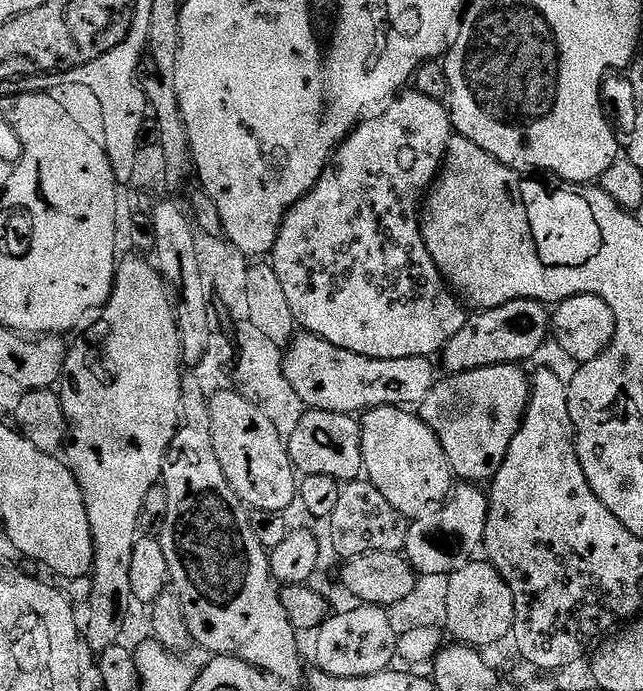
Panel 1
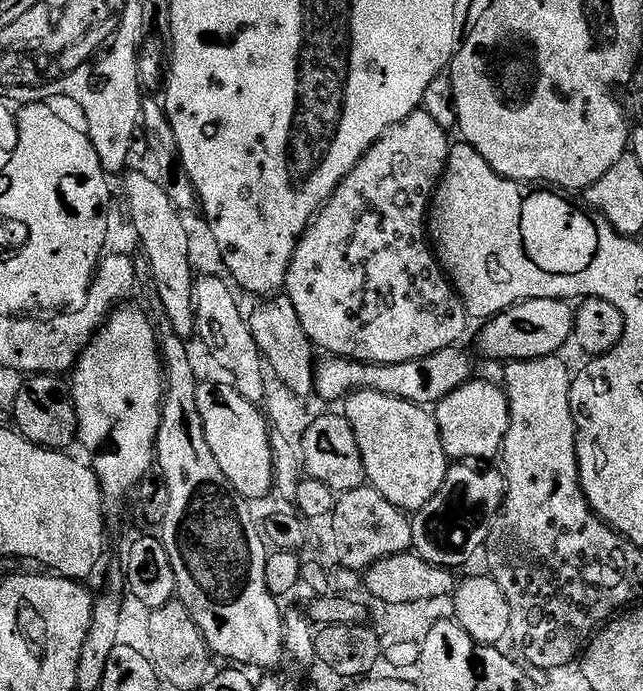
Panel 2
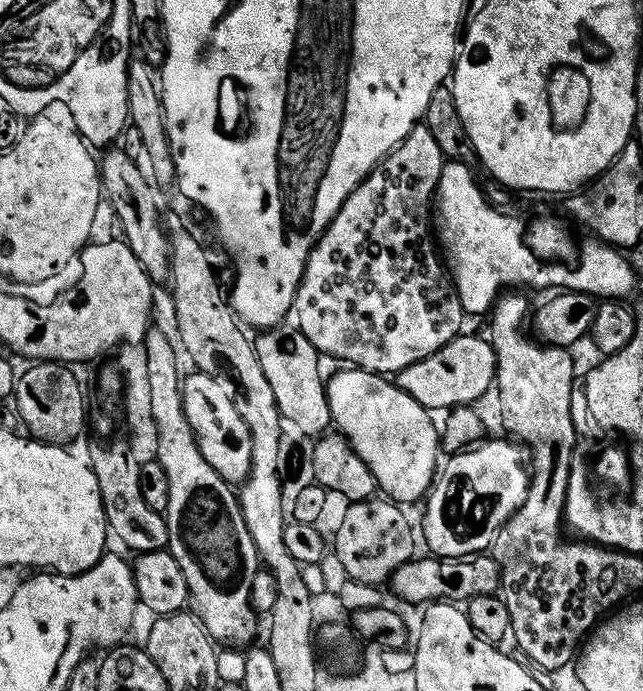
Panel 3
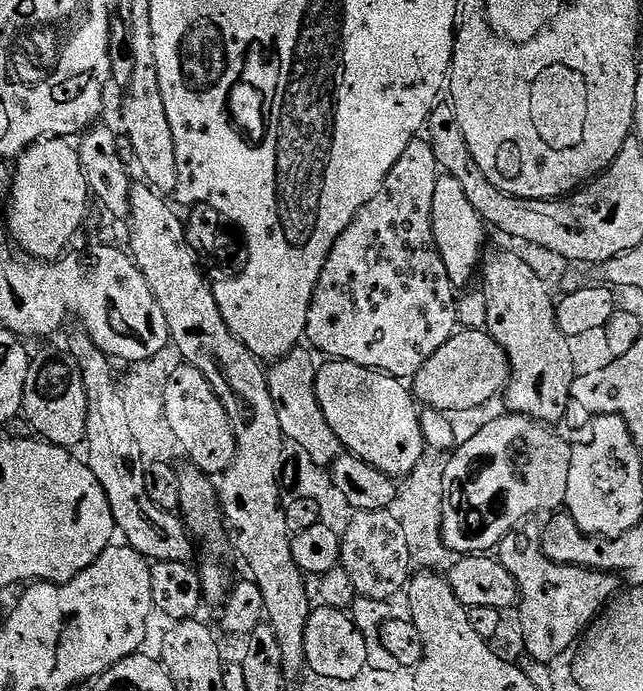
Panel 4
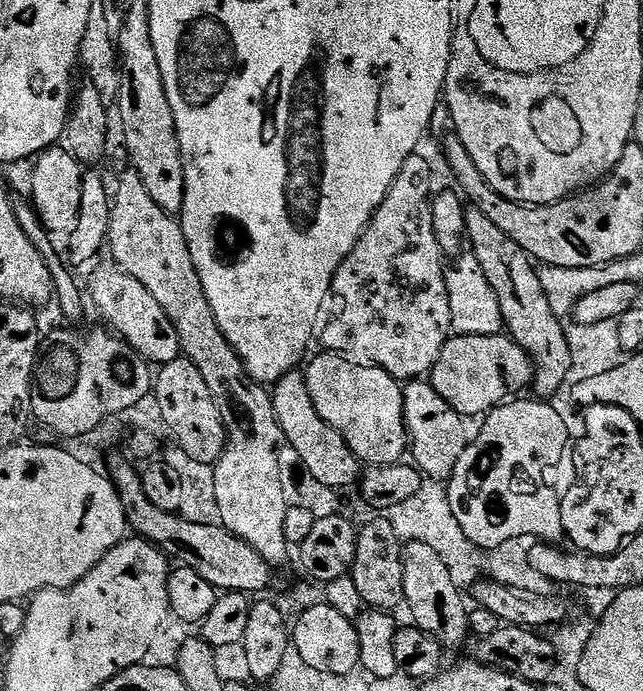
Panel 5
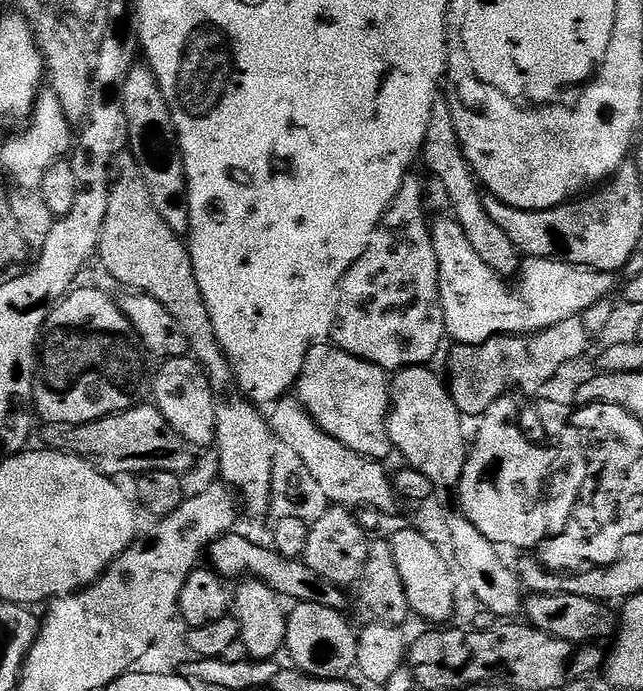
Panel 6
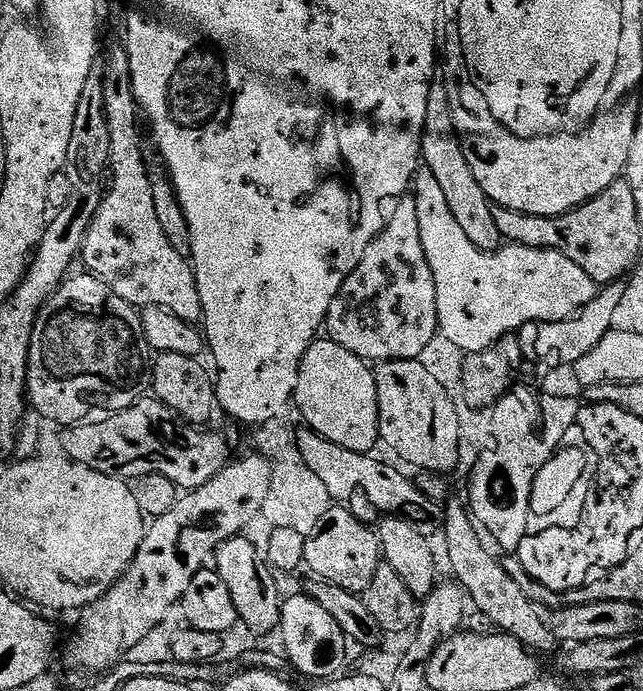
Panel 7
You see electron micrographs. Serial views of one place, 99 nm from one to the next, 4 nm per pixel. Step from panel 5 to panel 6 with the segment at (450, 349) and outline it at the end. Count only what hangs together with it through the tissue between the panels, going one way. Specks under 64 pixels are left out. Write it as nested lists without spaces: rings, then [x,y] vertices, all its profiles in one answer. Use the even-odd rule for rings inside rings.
[[[611,299],[599,300],[594,306],[582,310],[582,314],[574,314],[574,318],[566,318],[566,322],[543,332],[527,336],[495,336],[481,344],[456,344],[448,356],[446,385],[460,413],[483,416],[495,400],[511,393],[511,388],[520,388],[524,394],[542,392],[563,365],[580,360],[594,338],[599,339],[603,335],[613,307]]]

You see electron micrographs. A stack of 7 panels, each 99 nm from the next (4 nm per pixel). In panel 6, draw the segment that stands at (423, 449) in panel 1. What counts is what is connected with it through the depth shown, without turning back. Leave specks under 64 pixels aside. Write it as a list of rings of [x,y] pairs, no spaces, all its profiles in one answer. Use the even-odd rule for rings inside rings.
[[[320,342],[306,354],[294,392],[300,405],[312,415],[319,428],[326,430],[326,434],[358,454],[384,462],[394,452],[388,433],[389,387],[390,376],[385,369],[351,356],[331,343]]]

